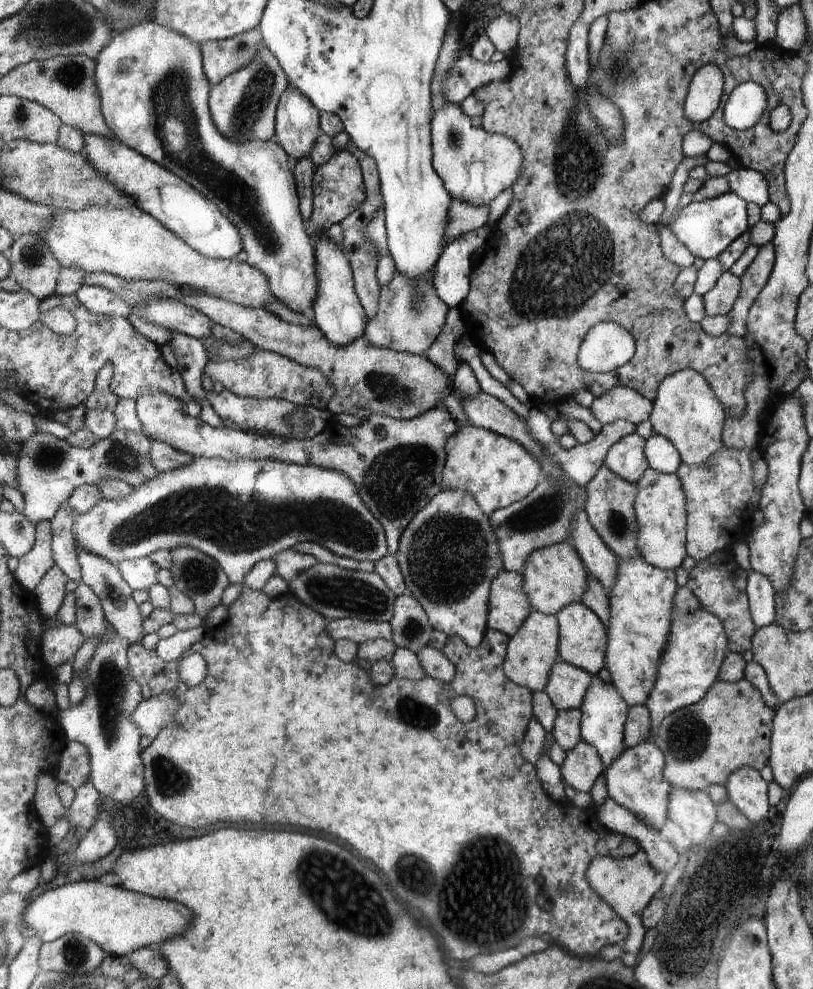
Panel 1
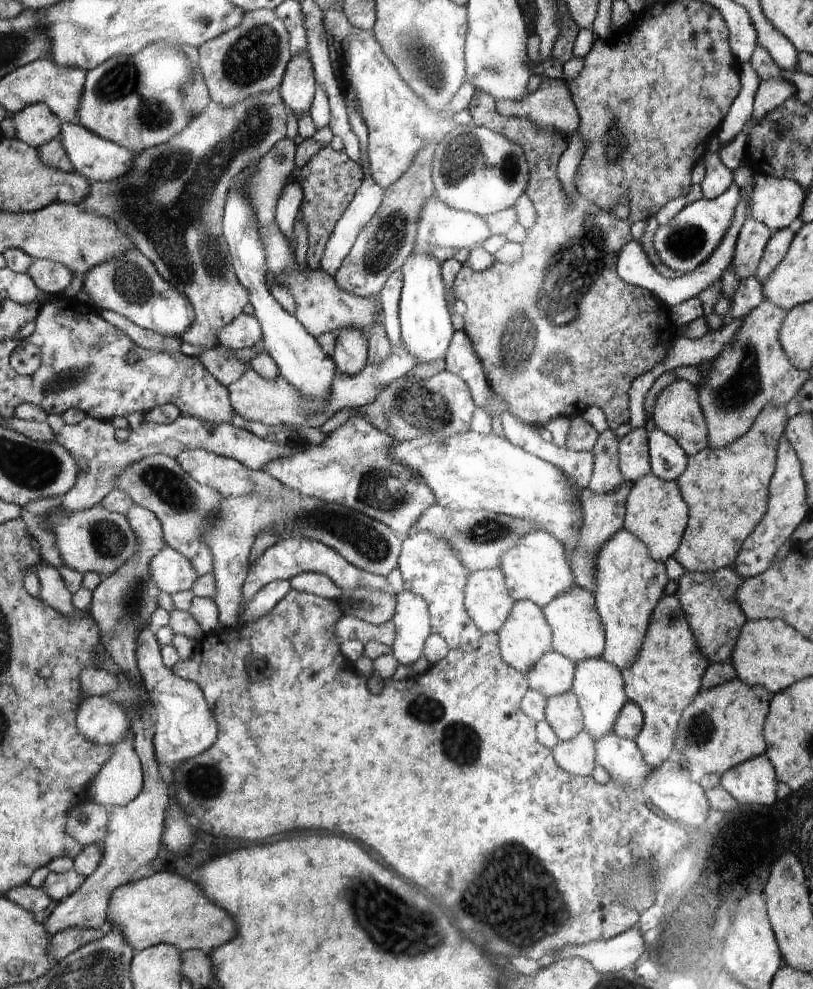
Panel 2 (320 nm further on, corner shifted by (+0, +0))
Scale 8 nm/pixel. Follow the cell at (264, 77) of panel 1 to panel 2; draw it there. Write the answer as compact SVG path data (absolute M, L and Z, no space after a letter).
M274 89L242 101L220 114L220 106L210 96L210 104L197 117L192 118L185 130L168 143L136 153L132 170L128 171L125 177L110 182L90 183L89 194L84 203L80 204L90 213L116 222L117 228L129 236L144 256L153 261L157 271L189 297L196 310L196 320L181 336L182 342L203 349L220 346L219 330L242 314L244 306L249 302L250 292L241 283L233 267L232 253L225 239L222 219L229 191L232 190L238 174L250 163L260 160L286 136L288 112L284 103L278 96L278 89Z

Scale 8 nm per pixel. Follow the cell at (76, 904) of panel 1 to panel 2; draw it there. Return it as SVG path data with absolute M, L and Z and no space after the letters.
M157 872L146 879L119 886L110 899L107 915L110 924L123 930L125 939L133 945L135 953L162 943L174 945L182 952L190 949L214 952L237 935L237 926L234 924L232 916L228 914L228 911L211 901L196 884L196 880L184 880L184 878L170 874L170 872Z

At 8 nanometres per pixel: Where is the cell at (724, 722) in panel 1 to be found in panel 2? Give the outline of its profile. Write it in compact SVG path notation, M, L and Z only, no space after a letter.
M738 678L700 690L682 711L675 748L688 760L702 762L704 768L714 774L722 774L746 760L764 755L767 746L763 726L771 701L768 694L764 687L750 686Z

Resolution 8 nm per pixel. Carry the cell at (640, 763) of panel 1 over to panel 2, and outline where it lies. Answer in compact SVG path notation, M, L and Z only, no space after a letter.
M608 731L595 740L595 764L605 768L616 783L638 792L650 772L635 740L618 736L614 731Z

